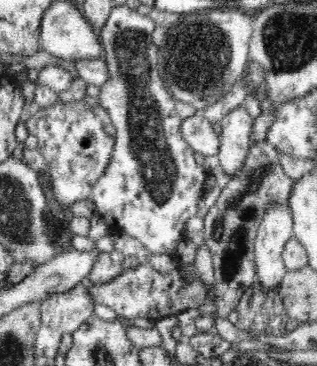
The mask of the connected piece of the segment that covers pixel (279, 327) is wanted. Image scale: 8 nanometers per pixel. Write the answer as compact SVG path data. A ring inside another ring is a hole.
M256 280L242 293L240 302L236 308L228 314L230 322L240 330L246 330L256 334L285 335L292 332L298 325L296 320L292 320L283 305L282 295L279 293L279 286L271 289L264 289L262 283Z

